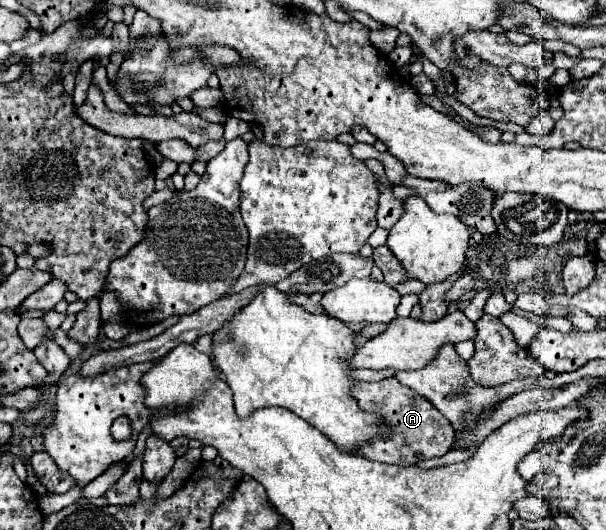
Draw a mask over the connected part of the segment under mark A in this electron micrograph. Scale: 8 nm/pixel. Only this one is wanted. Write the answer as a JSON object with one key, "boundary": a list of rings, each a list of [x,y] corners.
{"boundary":[[[386,378],[380,382],[356,382],[350,388],[350,394],[358,400],[358,406],[366,412],[378,414],[388,428],[386,436],[374,436],[360,444],[358,454],[368,460],[378,460],[384,464],[398,464],[398,466],[412,466],[424,458],[442,456],[454,444],[454,428],[448,418],[444,418],[426,398],[410,392],[394,378]]]}

